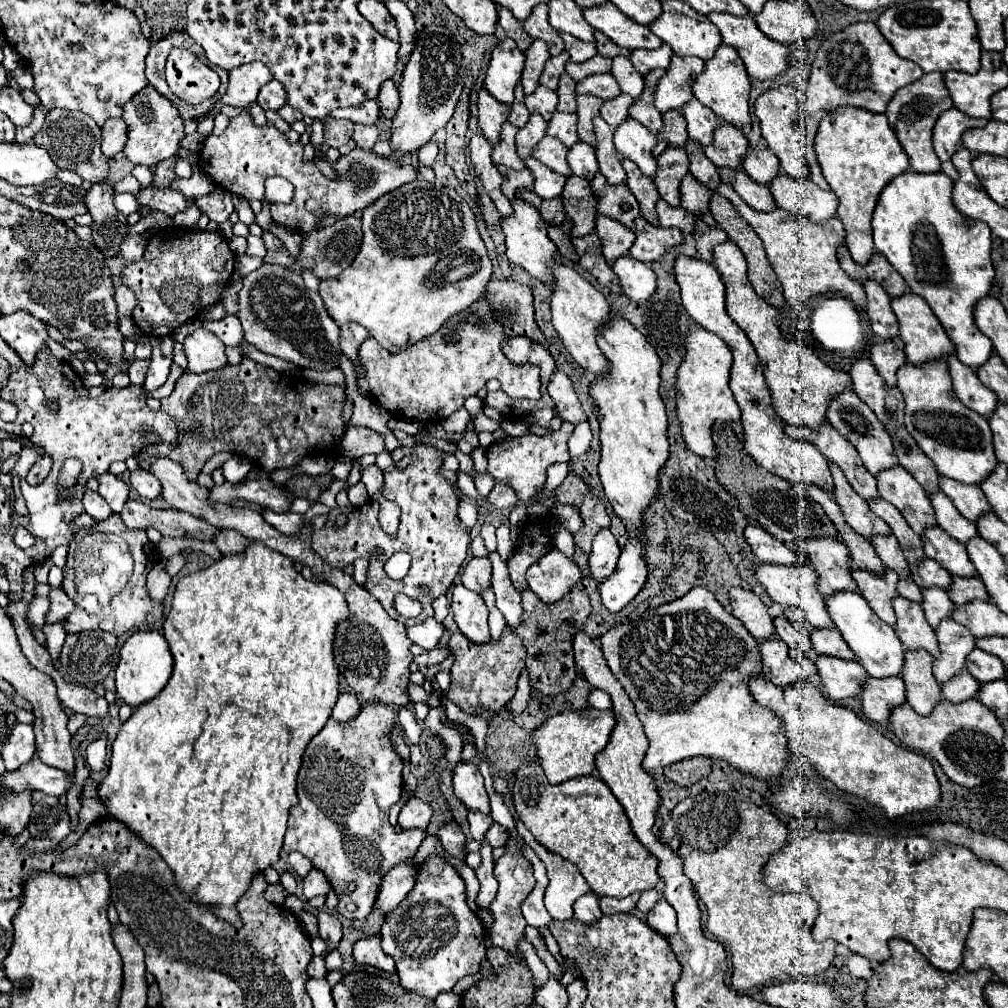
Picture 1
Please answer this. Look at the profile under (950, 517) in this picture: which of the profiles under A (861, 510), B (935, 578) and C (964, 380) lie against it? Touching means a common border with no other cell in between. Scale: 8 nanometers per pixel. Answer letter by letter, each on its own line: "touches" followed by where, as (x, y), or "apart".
A: apart
B: apart
C: apart

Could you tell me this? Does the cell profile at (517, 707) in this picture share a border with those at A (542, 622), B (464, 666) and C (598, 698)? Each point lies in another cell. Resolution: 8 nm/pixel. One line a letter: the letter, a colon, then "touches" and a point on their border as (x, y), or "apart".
A: touches (528, 677)
B: touches (516, 686)
C: apart

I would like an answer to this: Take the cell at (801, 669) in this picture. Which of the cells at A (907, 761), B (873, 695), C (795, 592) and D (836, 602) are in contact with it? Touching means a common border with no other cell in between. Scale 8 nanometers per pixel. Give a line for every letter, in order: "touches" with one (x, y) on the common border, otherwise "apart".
A: touches (781, 686)
B: apart
C: apart
D: apart

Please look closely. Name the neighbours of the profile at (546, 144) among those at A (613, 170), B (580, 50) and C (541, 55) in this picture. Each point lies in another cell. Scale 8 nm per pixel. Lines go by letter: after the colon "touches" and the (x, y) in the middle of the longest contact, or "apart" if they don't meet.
A: apart
B: apart
C: apart

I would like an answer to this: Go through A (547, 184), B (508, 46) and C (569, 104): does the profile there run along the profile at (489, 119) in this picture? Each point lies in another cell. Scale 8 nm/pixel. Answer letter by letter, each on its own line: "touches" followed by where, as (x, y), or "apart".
A: apart
B: touches (495, 97)
C: apart

